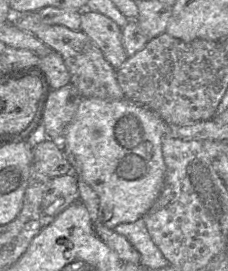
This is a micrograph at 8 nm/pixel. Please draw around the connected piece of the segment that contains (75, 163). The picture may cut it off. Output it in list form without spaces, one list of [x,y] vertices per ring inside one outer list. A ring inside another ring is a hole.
[[[101,98],[82,99],[72,121],[64,130],[63,136],[60,139],[60,143],[65,150],[70,163],[73,166],[73,174],[75,174],[78,179],[85,181],[98,195],[100,204],[98,206],[97,219],[94,222],[94,225],[102,224],[107,228],[113,229],[119,224],[129,223],[140,219],[151,208],[153,203],[158,198],[165,180],[166,166],[162,153],[162,142],[166,137],[168,125],[169,124],[167,122],[165,122],[153,111],[134,103],[127,98],[120,100],[106,100]]]

